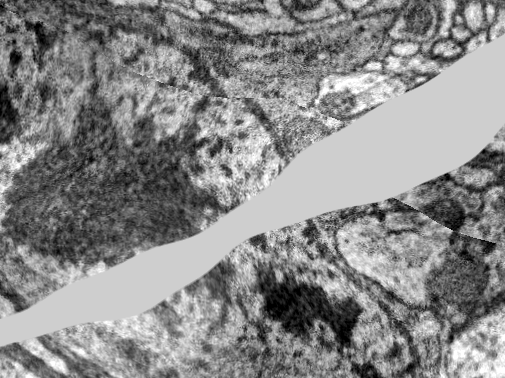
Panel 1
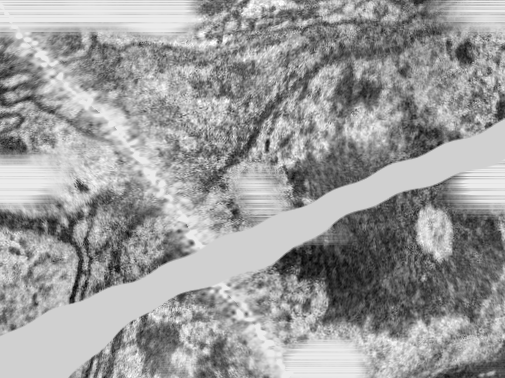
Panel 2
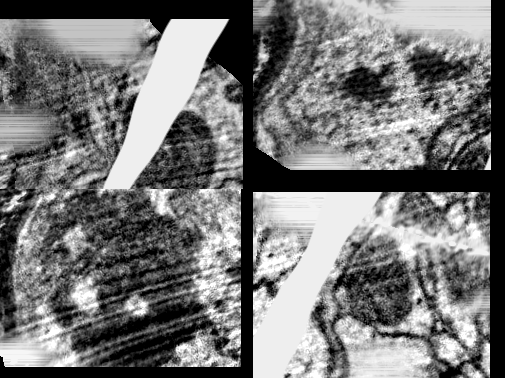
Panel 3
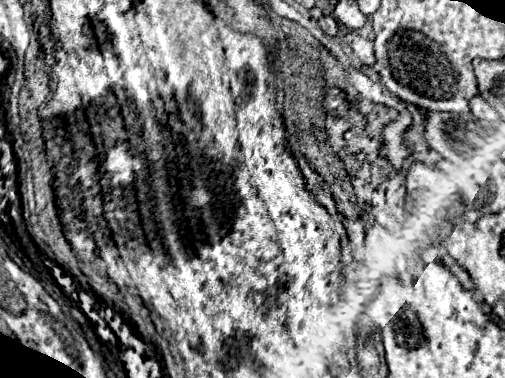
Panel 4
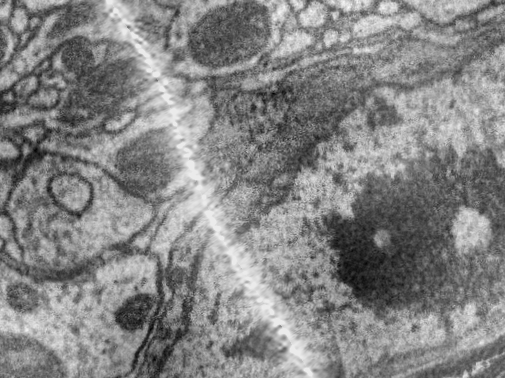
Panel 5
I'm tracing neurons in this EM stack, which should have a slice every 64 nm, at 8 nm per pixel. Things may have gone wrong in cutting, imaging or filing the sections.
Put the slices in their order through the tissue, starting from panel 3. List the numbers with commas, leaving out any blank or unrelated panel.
3, 4, 5, 2, 1

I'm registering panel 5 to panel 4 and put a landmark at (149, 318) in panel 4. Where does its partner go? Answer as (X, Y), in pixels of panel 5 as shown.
(389, 373)

